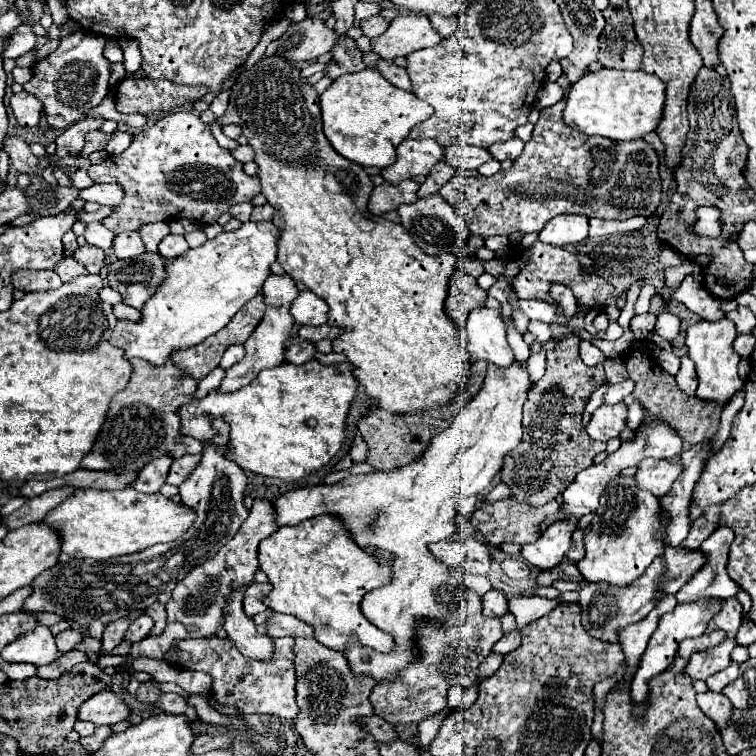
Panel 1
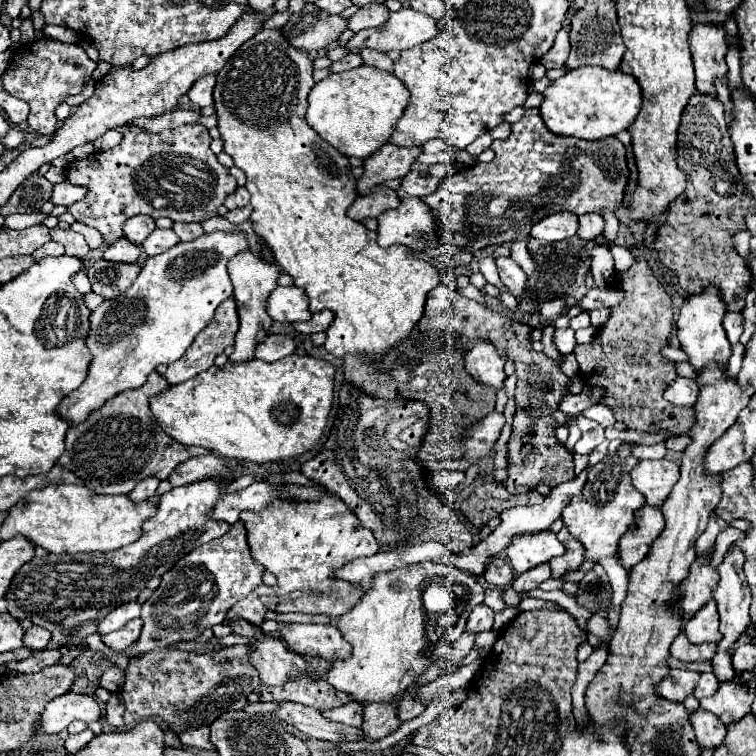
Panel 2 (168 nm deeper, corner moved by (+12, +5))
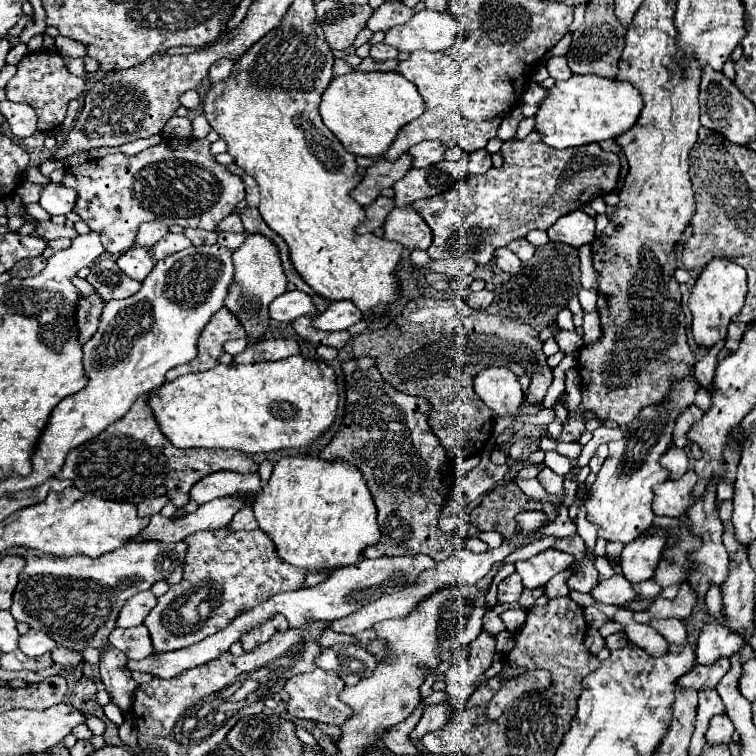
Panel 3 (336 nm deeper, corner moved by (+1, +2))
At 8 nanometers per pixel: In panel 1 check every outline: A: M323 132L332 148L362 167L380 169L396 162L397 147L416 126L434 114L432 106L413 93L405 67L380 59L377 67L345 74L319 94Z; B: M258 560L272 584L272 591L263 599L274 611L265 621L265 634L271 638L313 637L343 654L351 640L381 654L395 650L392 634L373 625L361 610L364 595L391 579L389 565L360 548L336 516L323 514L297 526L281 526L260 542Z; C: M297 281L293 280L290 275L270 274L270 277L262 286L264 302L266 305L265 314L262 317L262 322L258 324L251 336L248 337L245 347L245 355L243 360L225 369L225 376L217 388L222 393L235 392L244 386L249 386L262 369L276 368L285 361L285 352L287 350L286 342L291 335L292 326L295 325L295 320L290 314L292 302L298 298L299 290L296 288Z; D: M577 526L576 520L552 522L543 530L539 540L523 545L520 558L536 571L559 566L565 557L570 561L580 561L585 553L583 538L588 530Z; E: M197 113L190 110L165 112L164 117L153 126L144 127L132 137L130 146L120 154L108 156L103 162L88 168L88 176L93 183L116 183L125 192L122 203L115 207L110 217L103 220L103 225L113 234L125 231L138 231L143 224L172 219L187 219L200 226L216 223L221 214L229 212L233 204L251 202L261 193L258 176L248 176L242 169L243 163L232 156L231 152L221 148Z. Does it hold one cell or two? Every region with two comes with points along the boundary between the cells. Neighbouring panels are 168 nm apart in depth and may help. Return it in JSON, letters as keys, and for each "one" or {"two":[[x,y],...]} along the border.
{"A":{"two":[[377,67],[376,69],[393,85],[412,92]]},"B":{"two":[[274,613],[286,613],[302,619],[312,629],[313,636]]},"C":"one","D":{"two":[[577,529],[571,534],[571,542],[565,556]]},"E":"one"}

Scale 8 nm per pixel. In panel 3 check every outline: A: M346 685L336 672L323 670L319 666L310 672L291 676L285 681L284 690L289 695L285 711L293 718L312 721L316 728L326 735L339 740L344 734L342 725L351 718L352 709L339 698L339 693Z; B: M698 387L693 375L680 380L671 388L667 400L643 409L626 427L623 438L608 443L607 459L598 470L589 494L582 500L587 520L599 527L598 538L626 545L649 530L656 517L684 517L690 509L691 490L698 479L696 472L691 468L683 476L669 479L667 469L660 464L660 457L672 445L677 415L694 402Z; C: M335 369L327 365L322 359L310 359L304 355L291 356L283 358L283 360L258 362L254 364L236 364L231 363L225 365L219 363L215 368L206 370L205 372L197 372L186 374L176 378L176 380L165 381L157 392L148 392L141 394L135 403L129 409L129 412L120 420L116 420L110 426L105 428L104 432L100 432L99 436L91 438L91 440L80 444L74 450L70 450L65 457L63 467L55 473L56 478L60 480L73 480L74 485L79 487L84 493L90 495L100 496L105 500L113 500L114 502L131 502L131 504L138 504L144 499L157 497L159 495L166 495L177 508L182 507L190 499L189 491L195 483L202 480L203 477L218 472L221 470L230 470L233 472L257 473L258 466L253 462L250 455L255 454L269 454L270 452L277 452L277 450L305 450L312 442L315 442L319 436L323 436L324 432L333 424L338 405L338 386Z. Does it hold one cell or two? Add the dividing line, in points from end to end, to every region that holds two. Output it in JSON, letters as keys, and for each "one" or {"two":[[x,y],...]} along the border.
{"A":{"two":[[312,721],[318,720],[341,727]]},"B":{"two":[[668,479],[660,481],[652,488],[653,499],[651,508],[656,516]]},"C":{"two":[[153,392],[148,403],[154,419],[163,435],[176,447],[233,448],[249,455]]}}

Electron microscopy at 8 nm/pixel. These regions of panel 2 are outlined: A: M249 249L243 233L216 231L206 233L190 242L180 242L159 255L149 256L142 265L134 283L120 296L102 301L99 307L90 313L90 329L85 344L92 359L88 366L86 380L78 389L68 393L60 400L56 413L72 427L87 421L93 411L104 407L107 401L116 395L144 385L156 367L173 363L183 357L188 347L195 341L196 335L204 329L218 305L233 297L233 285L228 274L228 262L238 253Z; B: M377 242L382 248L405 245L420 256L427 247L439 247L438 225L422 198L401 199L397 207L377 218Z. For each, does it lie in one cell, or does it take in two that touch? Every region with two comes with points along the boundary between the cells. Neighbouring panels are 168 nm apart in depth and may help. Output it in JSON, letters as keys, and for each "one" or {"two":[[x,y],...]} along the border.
{"A":"one","B":"one"}

